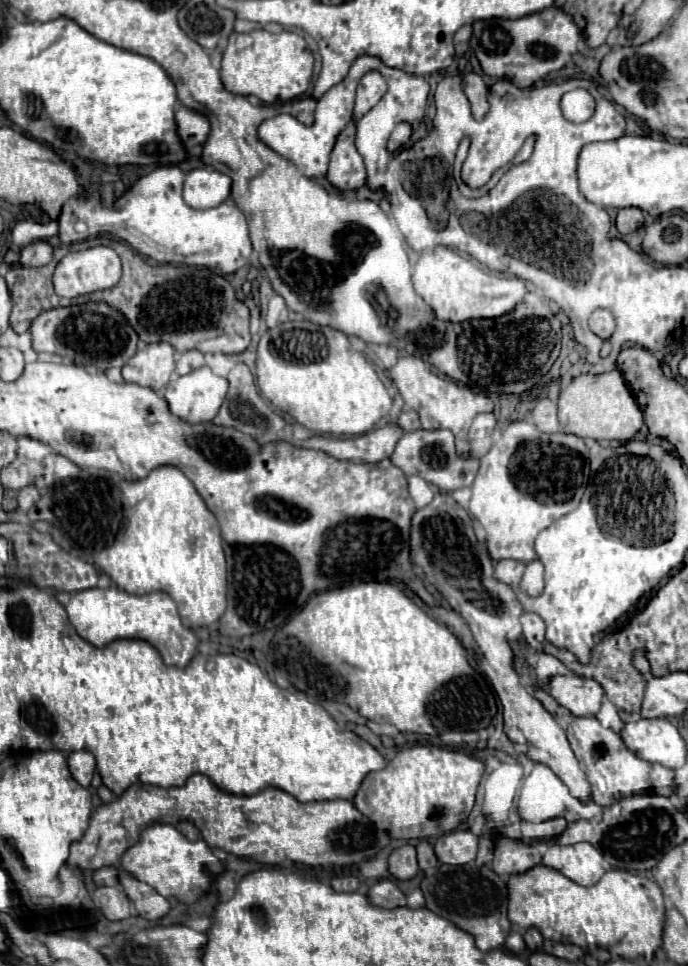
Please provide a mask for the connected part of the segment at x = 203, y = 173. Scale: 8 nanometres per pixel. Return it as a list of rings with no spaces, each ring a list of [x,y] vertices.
[[[197,168],[185,176],[183,198],[193,208],[215,208],[231,194],[231,178],[215,168]]]

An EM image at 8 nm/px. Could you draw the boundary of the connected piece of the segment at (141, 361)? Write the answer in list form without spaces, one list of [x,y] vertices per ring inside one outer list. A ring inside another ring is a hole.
[[[157,342],[157,344],[149,344],[145,350],[139,350],[123,366],[123,380],[145,386],[145,388],[151,388],[155,392],[161,392],[167,386],[173,370],[175,370],[175,348],[171,344],[167,344],[167,342]]]

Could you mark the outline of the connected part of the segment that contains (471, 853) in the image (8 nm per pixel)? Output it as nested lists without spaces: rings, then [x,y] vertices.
[[[455,830],[443,834],[435,842],[435,854],[441,864],[467,864],[477,856],[477,836],[469,830]]]

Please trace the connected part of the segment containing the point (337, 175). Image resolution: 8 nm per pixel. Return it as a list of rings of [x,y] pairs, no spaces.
[[[351,122],[337,138],[331,154],[327,182],[337,190],[359,190],[365,186],[365,164],[355,148],[355,124]]]

